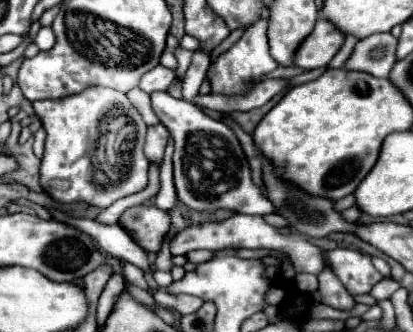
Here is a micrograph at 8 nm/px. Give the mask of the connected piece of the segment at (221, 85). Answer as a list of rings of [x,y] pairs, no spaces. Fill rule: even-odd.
[[[258,19],[256,23],[252,23],[244,35],[222,55],[218,55],[216,59],[212,59],[206,79],[210,81],[210,93],[214,95],[242,95],[248,93],[252,87],[256,87],[264,75],[268,75],[270,71],[274,71],[278,67],[278,63],[270,57],[268,53],[268,37],[266,37],[266,29],[268,29],[268,21],[266,19]]]

